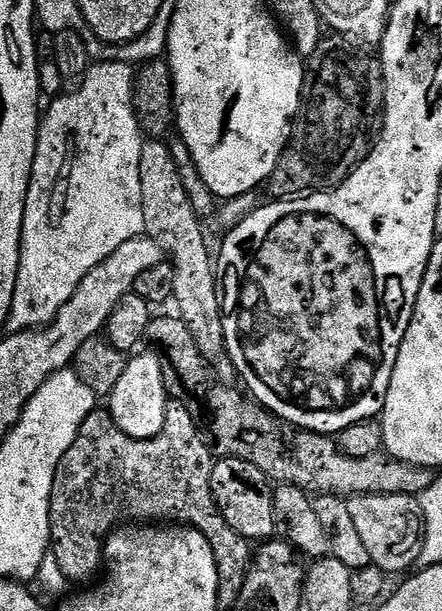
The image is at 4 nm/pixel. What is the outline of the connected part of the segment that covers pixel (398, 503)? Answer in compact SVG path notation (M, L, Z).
M353 494L347 499L351 519L366 544L371 563L392 576L420 557L425 526L419 497L410 494Z

